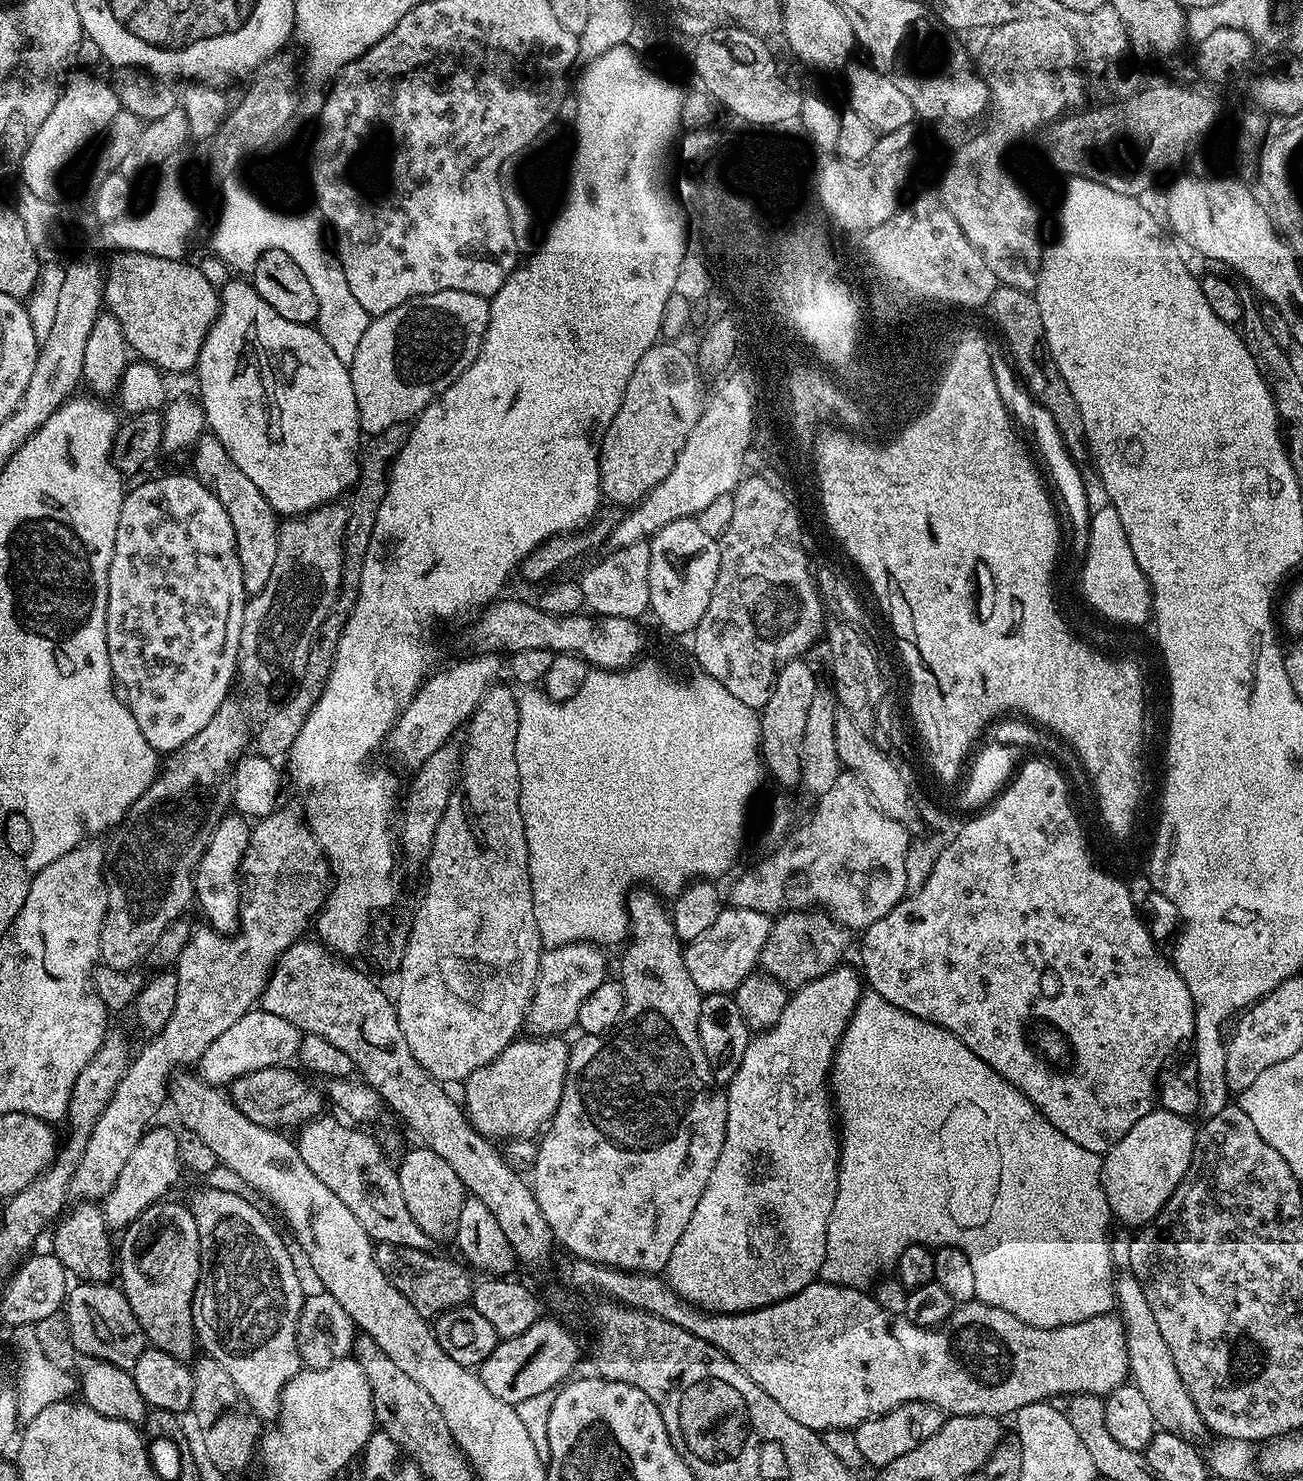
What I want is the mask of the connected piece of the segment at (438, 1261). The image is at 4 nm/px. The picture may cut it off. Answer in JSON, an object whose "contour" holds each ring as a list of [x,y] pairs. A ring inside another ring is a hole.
{"contour":[[[376,1244],[375,1250],[378,1266],[384,1269],[390,1283],[404,1295],[410,1306],[414,1306],[414,1310],[418,1310],[418,1314],[435,1318],[471,1301],[474,1280],[468,1277],[469,1269],[463,1263],[455,1264],[444,1256],[435,1256],[435,1251],[423,1248],[393,1248]]]}

